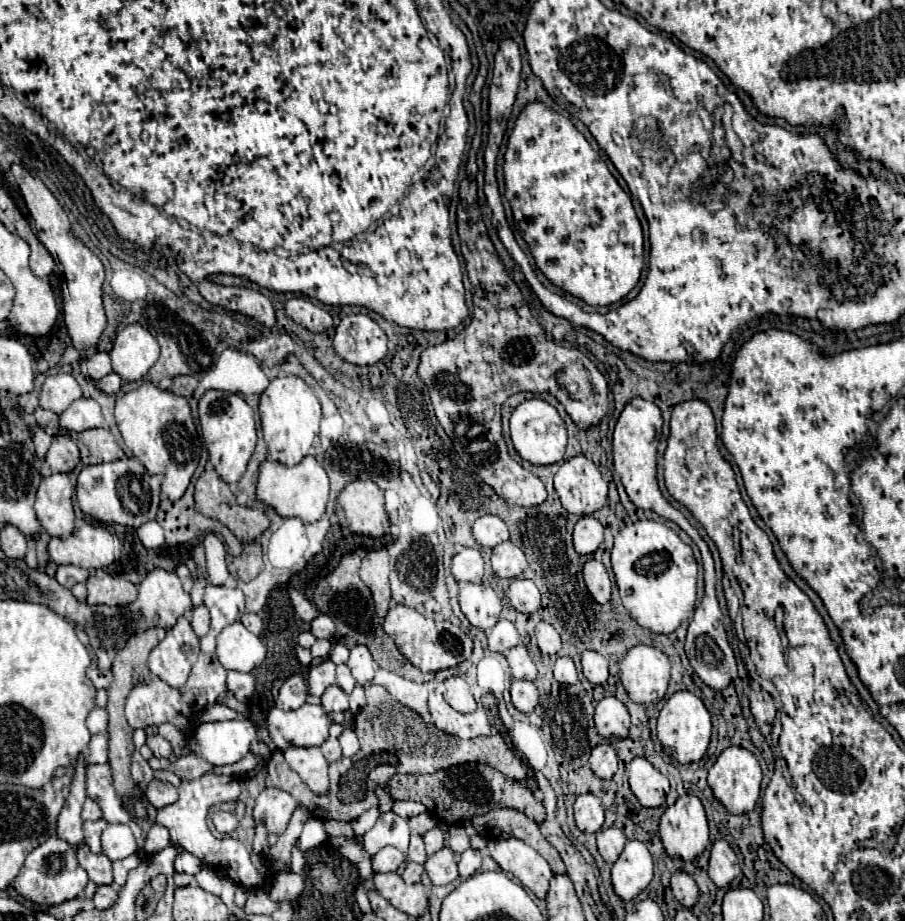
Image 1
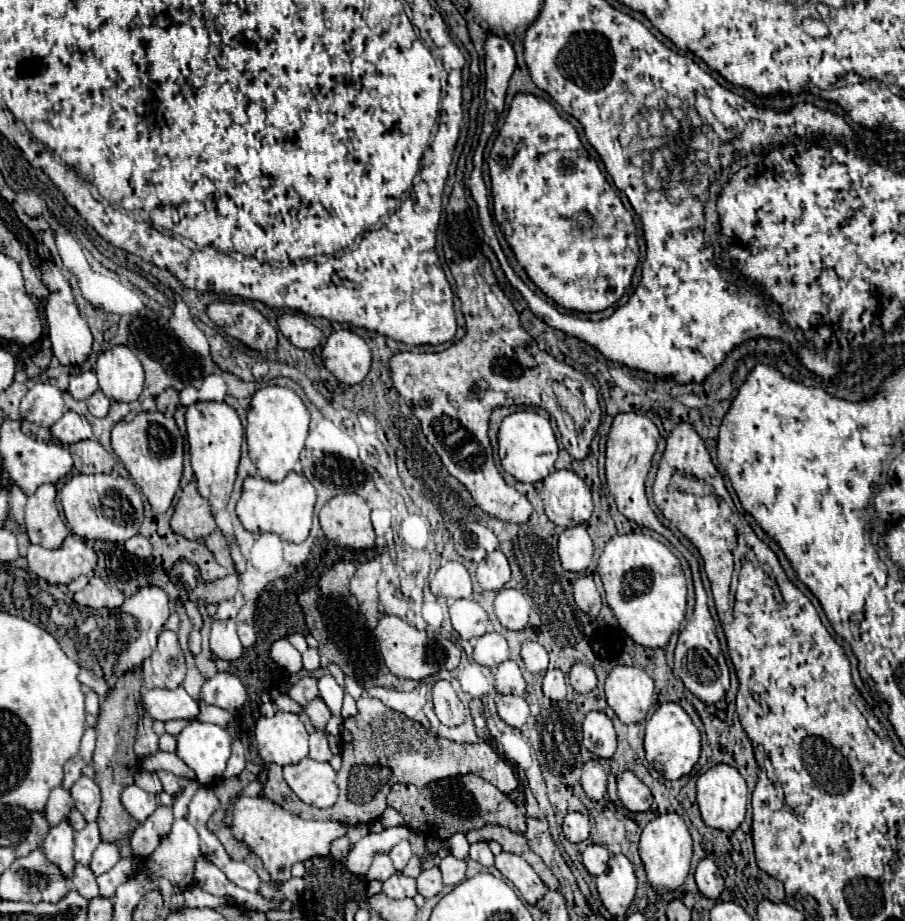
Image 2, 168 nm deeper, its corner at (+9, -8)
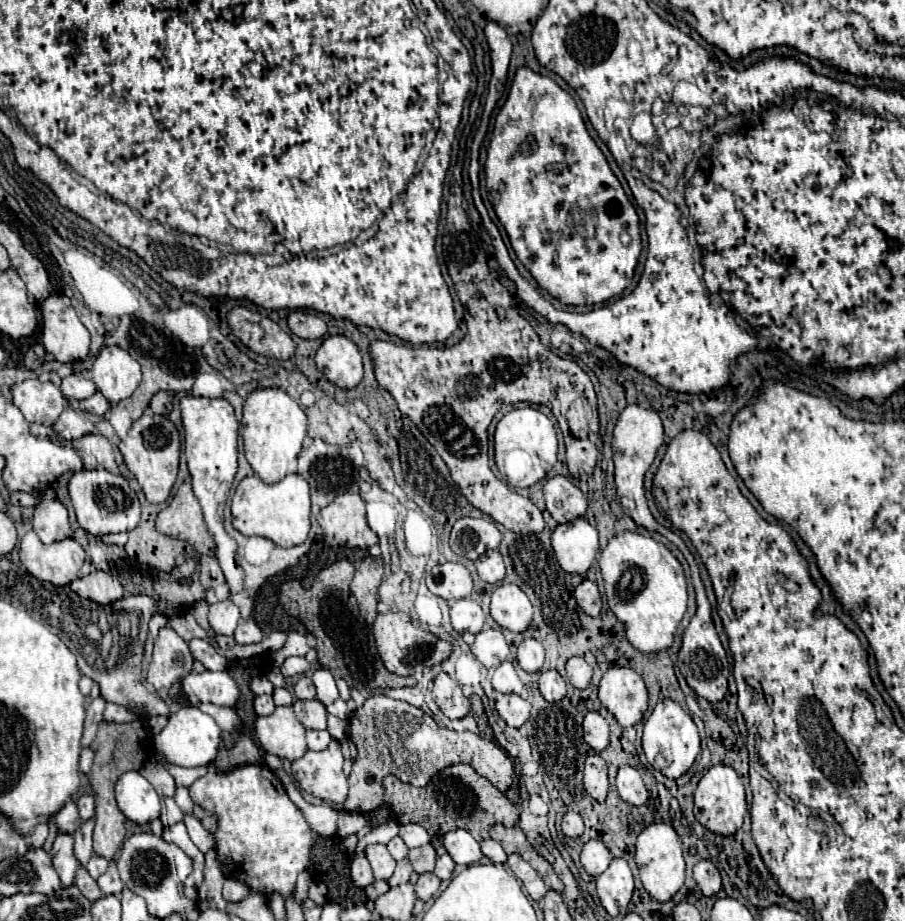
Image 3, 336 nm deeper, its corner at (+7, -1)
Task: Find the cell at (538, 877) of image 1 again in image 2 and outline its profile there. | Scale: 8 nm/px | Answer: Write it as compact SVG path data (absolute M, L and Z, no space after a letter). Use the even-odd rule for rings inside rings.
M502 852L496 856L494 860L494 866L498 868L498 872L508 878L516 888L518 892L522 894L522 898L528 902L528 904L536 904L544 894L546 894L546 886L544 882L540 880L540 876L530 868L530 864L518 856L518 854L512 854L512 852Z

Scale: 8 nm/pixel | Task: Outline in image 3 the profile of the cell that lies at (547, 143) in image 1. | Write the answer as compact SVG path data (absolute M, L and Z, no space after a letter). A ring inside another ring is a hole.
M520 67L516 71L510 93L508 93L508 99L502 105L502 109L496 115L496 121L494 121L494 131L492 131L492 139L490 139L490 145L488 145L488 157L486 157L486 163L484 163L484 173L486 173L486 187L490 187L492 191L498 191L498 195L500 195L498 203L494 205L494 211L496 211L496 217L500 219L502 227L508 233L508 239L510 239L510 245L512 245L516 257L522 261L522 265L530 271L530 275L538 281L538 285L544 291L548 291L552 297L556 297L564 305L596 305L596 303L604 303L608 299L620 295L630 285L630 281L634 277L636 263L638 263L640 257L640 249L642 249L639 217L636 215L634 205L628 201L620 181L612 173L604 153L600 151L596 141L590 137L574 97L568 91L564 91L556 81L552 81L546 75L534 73L530 67Z

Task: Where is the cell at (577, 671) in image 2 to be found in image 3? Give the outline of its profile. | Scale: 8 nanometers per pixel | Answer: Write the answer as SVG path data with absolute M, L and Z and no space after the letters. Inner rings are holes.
M570 657L566 663L566 675L576 689L586 689L592 679L592 667L582 657Z

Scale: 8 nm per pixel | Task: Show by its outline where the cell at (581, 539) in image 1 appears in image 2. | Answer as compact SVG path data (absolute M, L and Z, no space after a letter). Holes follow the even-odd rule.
M570 526L560 534L558 542L558 554L564 570L570 572L584 572L594 554L594 544L586 532L586 528L580 526Z

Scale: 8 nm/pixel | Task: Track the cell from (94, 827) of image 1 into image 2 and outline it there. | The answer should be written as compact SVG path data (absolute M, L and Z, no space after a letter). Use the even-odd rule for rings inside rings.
M90 822L90 824L86 824L84 830L74 832L74 842L76 842L76 848L74 848L76 862L88 866L90 860L92 860L92 854L96 850L96 844L100 844L98 824L96 822Z

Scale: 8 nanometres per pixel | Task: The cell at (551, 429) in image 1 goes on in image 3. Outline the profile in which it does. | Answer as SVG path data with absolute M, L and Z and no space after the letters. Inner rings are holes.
M518 407L506 413L494 433L494 461L508 483L514 487L530 487L550 475L558 453L558 439L552 421L534 407Z

